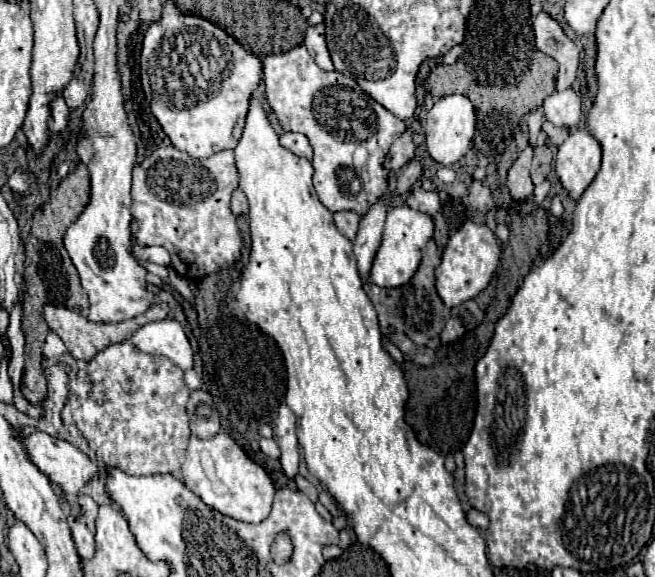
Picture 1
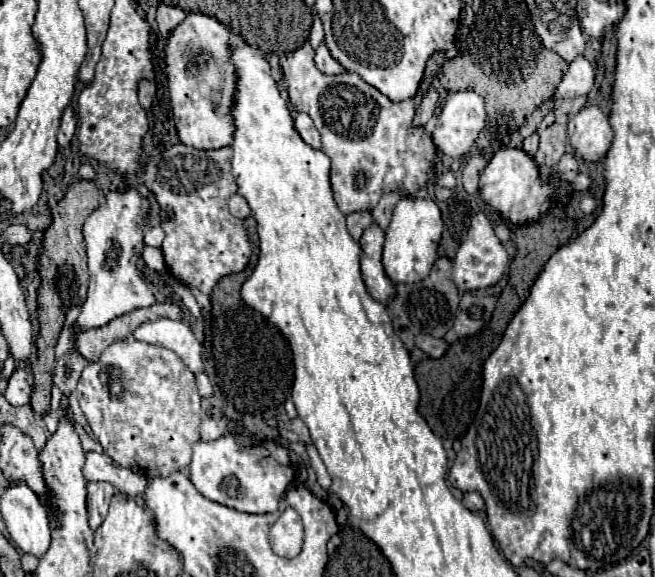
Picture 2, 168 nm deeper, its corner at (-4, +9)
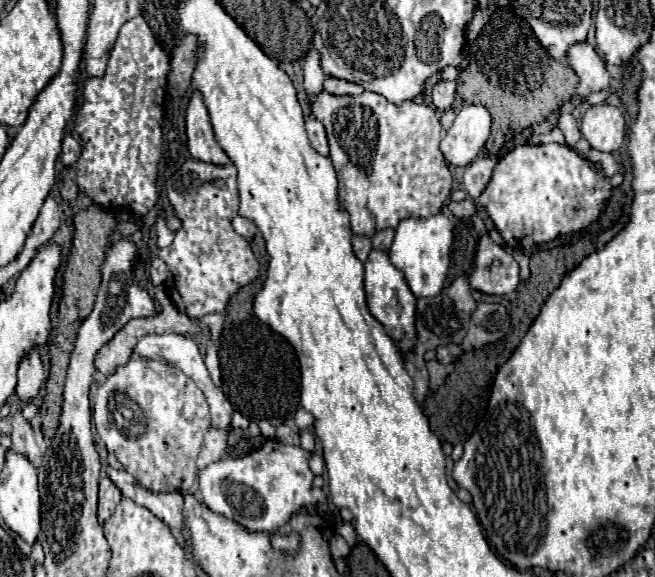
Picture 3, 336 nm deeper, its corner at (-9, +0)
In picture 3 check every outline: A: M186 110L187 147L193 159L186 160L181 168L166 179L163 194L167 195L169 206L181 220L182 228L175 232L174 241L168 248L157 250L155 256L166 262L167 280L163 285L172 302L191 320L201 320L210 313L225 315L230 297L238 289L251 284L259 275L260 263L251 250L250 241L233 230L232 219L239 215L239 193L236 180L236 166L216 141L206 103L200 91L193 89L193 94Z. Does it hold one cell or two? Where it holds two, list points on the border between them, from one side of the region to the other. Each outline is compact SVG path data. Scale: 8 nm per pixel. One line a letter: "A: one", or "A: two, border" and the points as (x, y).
A: two, border (193, 159), (217, 164), (230, 163)

